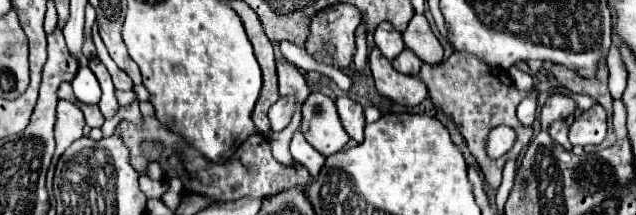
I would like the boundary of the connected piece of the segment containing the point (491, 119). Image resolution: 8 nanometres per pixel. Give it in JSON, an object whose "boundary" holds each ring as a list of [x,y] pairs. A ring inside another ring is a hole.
{"boundary":[[[453,52],[441,66],[423,64],[421,72],[419,72],[419,78],[425,82],[431,102],[435,106],[441,106],[443,114],[457,124],[457,128],[459,128],[469,152],[477,158],[477,164],[479,164],[479,168],[481,168],[481,172],[485,176],[487,186],[491,190],[497,190],[499,184],[501,184],[501,172],[503,172],[505,162],[507,160],[517,160],[521,148],[525,148],[529,144],[531,136],[533,136],[531,126],[523,126],[517,120],[515,110],[517,110],[519,102],[525,96],[529,96],[535,88],[531,88],[529,92],[519,92],[507,72],[499,70],[499,74],[495,76],[493,70],[487,64],[483,64],[481,60],[477,60],[471,54],[461,54],[461,52]],[[501,124],[515,128],[517,140],[515,140],[515,146],[507,152],[507,156],[503,156],[499,160],[491,160],[485,154],[485,138],[487,138],[491,128],[501,126]]]}

